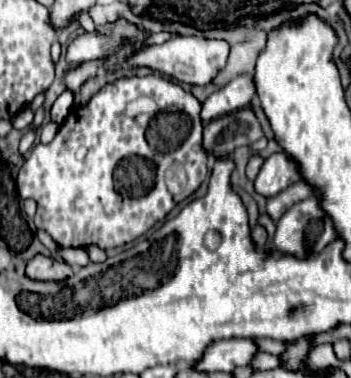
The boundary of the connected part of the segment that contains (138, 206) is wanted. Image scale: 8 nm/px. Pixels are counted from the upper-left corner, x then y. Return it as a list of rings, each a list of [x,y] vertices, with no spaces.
[[[159,75],[123,77],[107,83],[87,105],[71,109],[55,139],[47,145],[37,143],[19,171],[19,195],[37,201],[37,229],[45,229],[61,247],[97,245],[101,249],[121,247],[149,231],[179,201],[187,199],[207,175],[209,153],[203,147],[203,121],[199,113],[201,101],[179,83]]]

